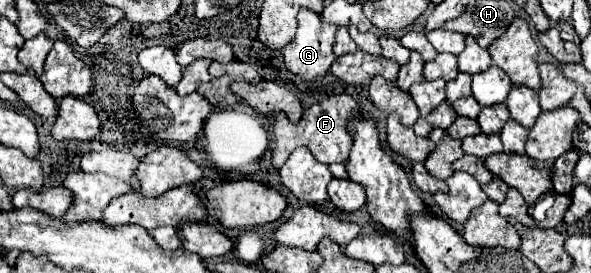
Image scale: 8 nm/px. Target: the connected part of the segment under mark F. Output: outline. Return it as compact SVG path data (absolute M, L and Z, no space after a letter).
M335 94L335 96L327 96L321 102L313 104L311 108L307 108L301 116L301 120L297 124L289 122L289 118L281 112L275 116L275 124L273 124L273 134L275 134L275 144L273 144L273 158L271 164L275 168L281 168L283 162L289 158L289 154L299 148L299 146L307 146L311 150L311 154L325 164L333 164L333 162L347 162L349 158L349 150L353 144L353 136L349 132L349 122L353 118L363 118L363 110L359 108L359 104L349 96L349 94Z

